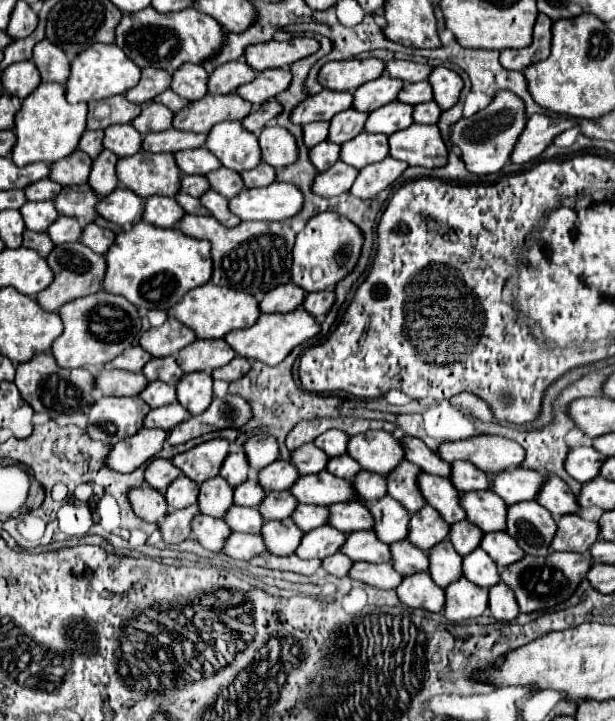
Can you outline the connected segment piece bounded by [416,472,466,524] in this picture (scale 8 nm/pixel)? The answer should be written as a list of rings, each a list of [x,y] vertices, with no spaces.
[[[420,472],[416,482],[420,486],[420,492],[422,492],[426,504],[436,508],[440,512],[440,516],[444,518],[444,522],[452,524],[452,522],[466,518],[462,506],[458,504],[458,490],[452,486],[452,482],[448,478]]]

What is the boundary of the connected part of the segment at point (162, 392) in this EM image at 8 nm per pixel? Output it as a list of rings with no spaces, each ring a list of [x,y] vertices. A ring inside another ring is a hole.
[[[148,382],[148,386],[138,394],[138,398],[142,398],[150,408],[166,406],[176,400],[176,388],[168,386],[166,382]]]

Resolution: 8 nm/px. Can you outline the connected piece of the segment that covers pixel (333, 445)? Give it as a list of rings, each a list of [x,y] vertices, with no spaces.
[[[326,430],[324,434],[320,434],[320,438],[314,440],[314,444],[328,456],[342,456],[346,452],[348,434],[344,434],[342,430]]]

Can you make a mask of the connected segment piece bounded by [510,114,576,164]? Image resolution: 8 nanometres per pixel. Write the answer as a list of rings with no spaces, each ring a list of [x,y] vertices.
[[[532,114],[526,120],[526,128],[520,134],[520,138],[512,150],[510,162],[524,164],[524,162],[540,156],[544,152],[544,148],[552,142],[552,138],[570,126],[576,126],[576,124],[564,116],[552,118],[546,114]]]

